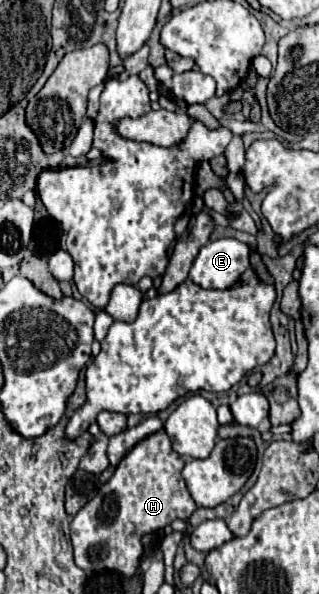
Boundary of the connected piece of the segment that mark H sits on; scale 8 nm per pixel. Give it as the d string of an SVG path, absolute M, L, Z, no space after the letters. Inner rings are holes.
M163 430L151 434L145 440L141 440L139 444L135 444L133 450L129 450L125 454L125 458L119 462L111 480L107 484L103 484L99 488L97 496L91 502L87 502L73 516L71 542L75 548L75 564L89 572L115 570L115 572L121 572L123 576L133 576L139 568L139 558L143 554L141 536L159 532L177 518L187 520L193 514L193 510L197 508L197 504L193 502L193 498L185 486L185 480L181 476L183 466L185 466L185 460L171 448L171 440Z

